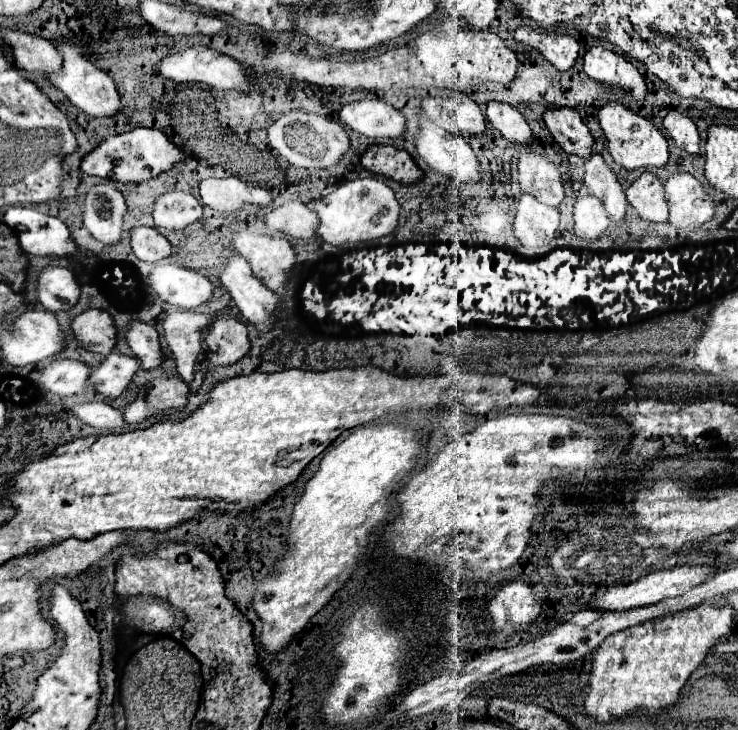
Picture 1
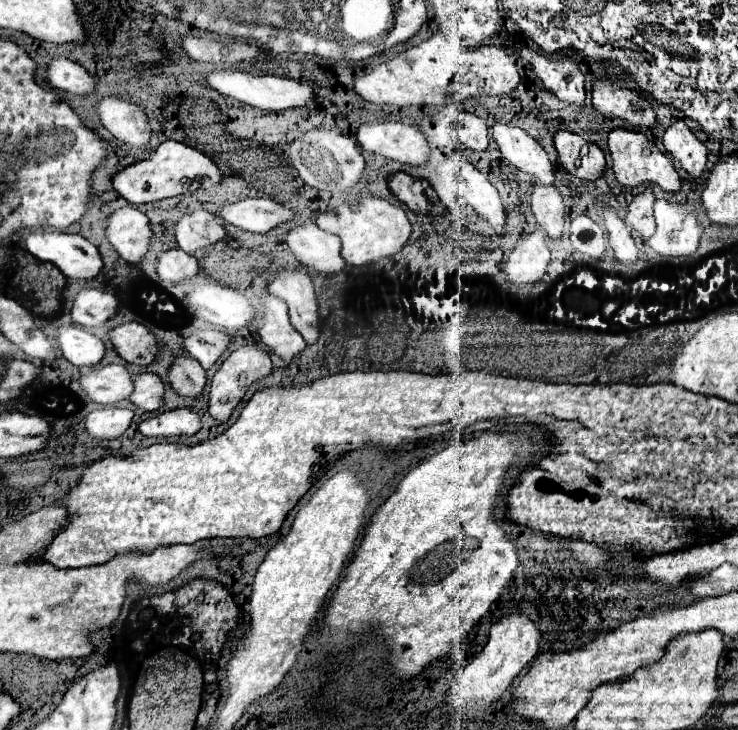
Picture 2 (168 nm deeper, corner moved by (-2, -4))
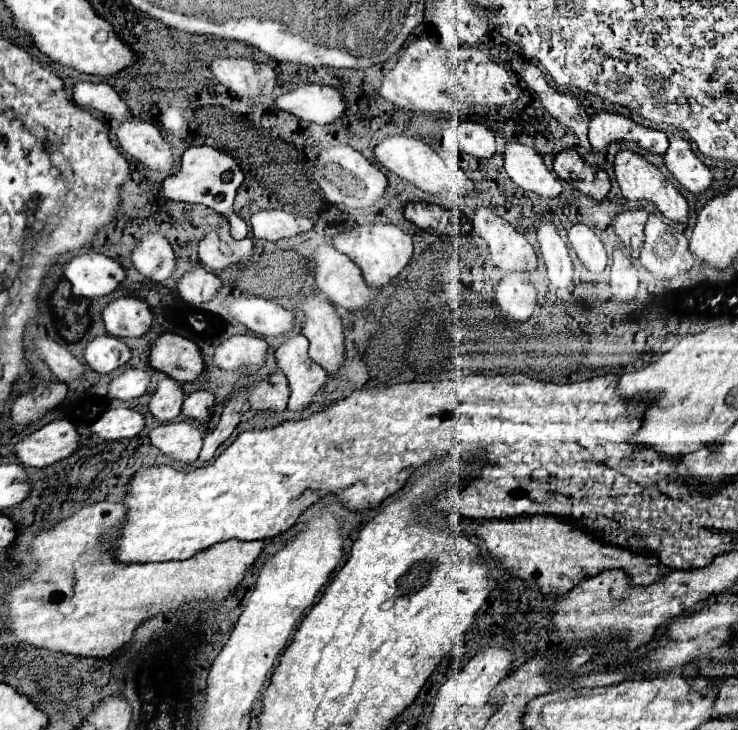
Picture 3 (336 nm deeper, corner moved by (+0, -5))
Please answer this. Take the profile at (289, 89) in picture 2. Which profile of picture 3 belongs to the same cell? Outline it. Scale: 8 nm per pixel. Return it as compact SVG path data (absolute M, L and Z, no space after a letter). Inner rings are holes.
M304 84L276 96L272 108L290 112L302 120L310 120L316 124L330 124L342 116L346 102L338 94L338 90L330 86Z

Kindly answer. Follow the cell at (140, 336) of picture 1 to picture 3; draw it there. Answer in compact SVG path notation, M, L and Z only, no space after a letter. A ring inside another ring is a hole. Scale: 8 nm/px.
M198 388L190 396L186 396L186 400L182 404L182 414L188 418L194 418L198 422L208 422L212 406L214 406L214 394L210 390Z

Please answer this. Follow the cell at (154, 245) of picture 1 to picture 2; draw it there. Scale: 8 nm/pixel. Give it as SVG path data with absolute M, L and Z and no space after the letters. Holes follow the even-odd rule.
M172 249L172 251L162 253L156 267L158 267L160 279L174 283L174 285L178 285L190 277L196 277L200 271L196 259L188 253L184 253L182 249Z

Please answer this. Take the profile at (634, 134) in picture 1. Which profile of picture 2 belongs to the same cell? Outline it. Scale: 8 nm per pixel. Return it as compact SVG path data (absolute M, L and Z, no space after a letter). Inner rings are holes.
M612 129L608 135L608 149L614 161L612 169L620 185L640 187L650 183L650 185L658 185L666 193L676 193L680 189L680 175L676 173L672 161L652 141L648 141L644 133L636 133L628 129Z

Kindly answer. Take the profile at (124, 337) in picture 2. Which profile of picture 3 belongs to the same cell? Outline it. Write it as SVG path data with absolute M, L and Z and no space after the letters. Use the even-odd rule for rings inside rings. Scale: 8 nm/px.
M164 332L150 346L150 366L178 382L196 382L204 370L200 348L178 334Z

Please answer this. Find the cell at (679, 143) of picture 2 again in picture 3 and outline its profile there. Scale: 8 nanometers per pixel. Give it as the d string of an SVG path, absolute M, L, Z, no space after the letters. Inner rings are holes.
M668 136L670 146L664 154L664 164L672 176L690 192L700 194L712 184L712 174L706 164L694 154L690 142L682 136Z

